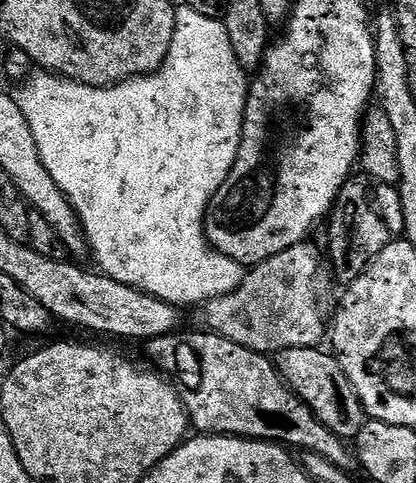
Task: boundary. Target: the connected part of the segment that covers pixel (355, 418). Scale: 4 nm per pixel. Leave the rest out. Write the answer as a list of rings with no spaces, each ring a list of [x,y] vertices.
[[[315,346],[290,348],[275,355],[274,365],[284,383],[316,413],[330,432],[345,440],[355,440],[366,421],[364,406],[358,392],[354,392],[354,384],[350,384],[346,372],[340,367],[339,358],[325,350]]]

